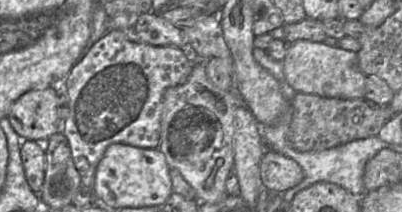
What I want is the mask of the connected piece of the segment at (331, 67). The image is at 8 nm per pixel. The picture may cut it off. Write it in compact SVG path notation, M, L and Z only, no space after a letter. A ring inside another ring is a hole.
M297 40L287 44L282 63L286 82L296 92L329 98L364 99L366 75L359 68L357 52L342 49L334 43Z

